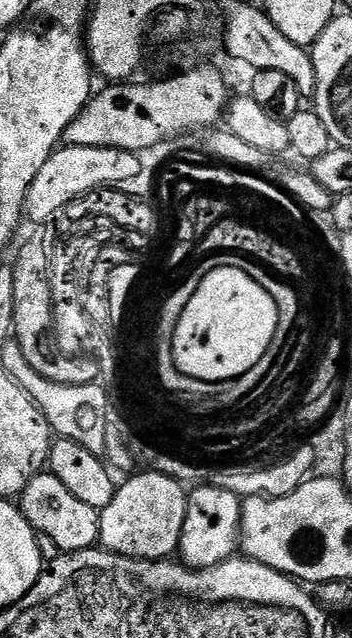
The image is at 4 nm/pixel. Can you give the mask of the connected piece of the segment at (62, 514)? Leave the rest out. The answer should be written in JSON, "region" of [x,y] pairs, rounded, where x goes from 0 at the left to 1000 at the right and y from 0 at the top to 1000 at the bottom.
{"region":[[[145,741],[99,745],[51,779],[57,803],[74,810],[94,832],[139,839],[173,864],[247,864],[276,856],[284,842],[284,803],[256,792],[222,785],[165,748]]]}

